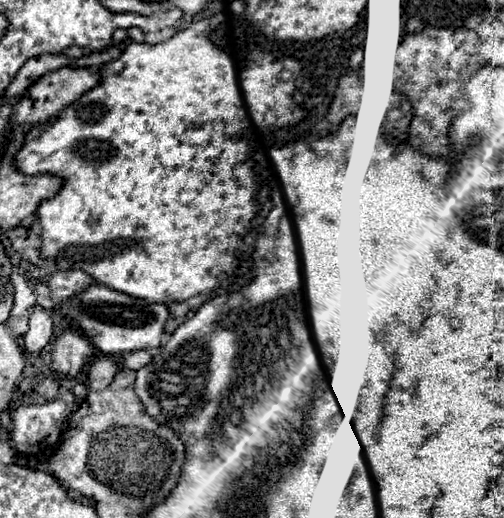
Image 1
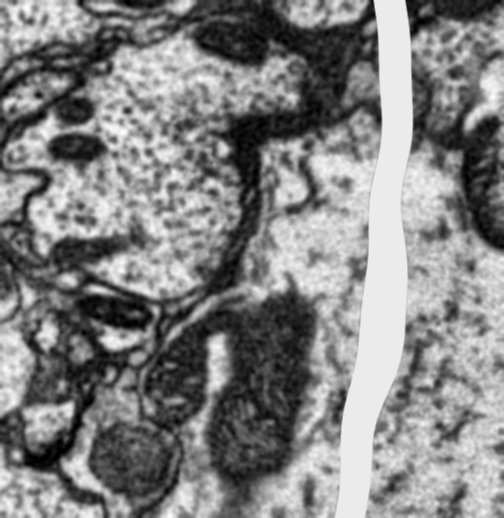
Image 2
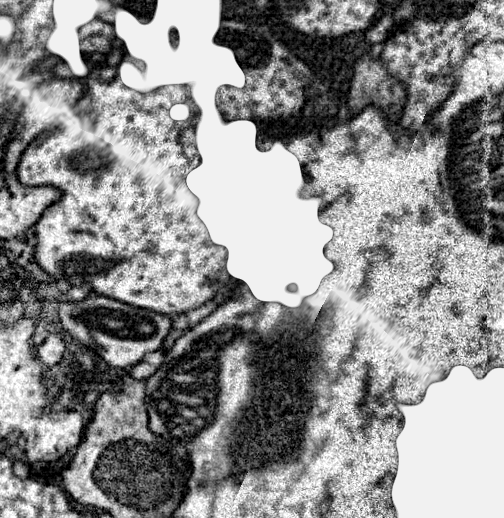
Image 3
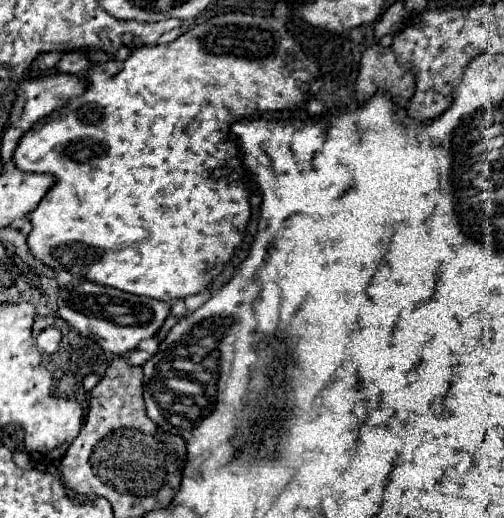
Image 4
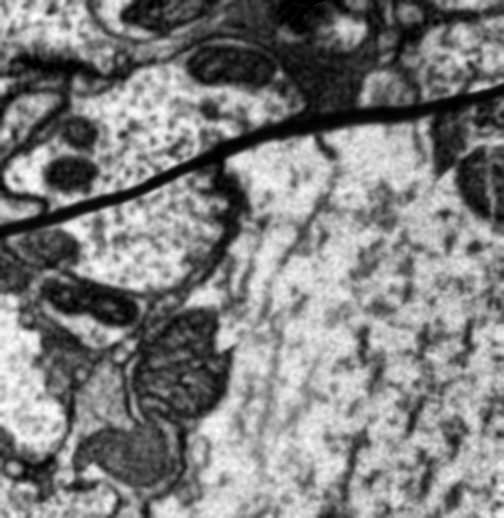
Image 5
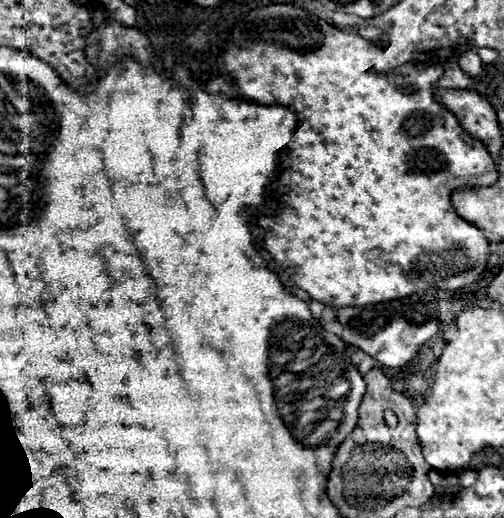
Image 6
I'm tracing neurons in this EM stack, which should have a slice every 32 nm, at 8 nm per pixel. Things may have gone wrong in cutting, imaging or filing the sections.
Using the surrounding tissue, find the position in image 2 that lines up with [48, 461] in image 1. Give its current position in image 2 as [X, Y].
[58, 460]

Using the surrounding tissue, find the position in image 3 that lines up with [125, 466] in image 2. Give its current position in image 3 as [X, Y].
[135, 480]

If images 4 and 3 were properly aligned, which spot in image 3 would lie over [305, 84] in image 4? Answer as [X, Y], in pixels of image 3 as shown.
[297, 90]

